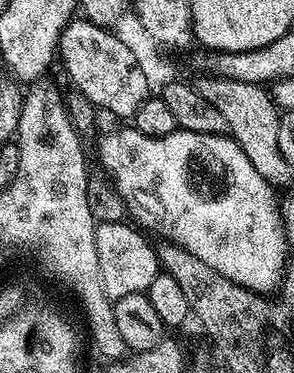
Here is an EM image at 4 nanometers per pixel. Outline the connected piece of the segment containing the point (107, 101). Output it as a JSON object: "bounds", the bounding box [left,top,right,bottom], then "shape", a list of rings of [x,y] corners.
{"bounds":[58,17,150,121],"shape":[[[83,17],[73,18],[60,34],[58,57],[64,61],[75,90],[101,112],[109,111],[124,119],[120,121],[131,120],[150,97],[141,66],[129,49],[118,41],[112,29],[100,27]]]}

